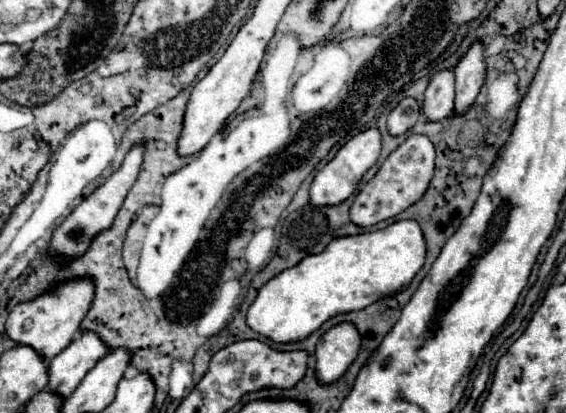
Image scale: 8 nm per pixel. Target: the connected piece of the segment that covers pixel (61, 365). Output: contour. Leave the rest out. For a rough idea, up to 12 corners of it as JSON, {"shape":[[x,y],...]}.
{"shape":[[93,331],[49,361],[49,389],[69,397],[103,359]]}

